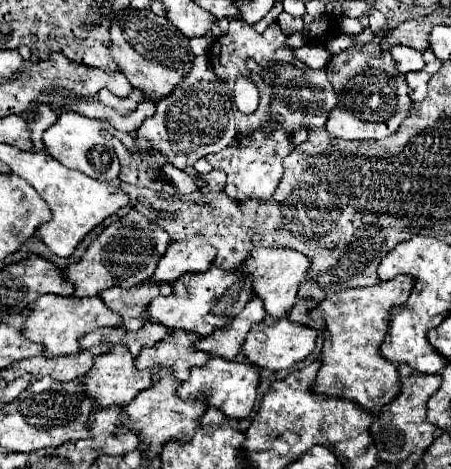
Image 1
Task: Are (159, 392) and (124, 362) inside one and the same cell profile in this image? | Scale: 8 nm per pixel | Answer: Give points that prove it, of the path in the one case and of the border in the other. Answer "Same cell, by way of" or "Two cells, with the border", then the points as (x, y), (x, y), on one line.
Two cells, with the border (123, 406), (129, 405), (138, 396), (138, 393), (150, 389), (153, 385), (154, 375), (161, 368)

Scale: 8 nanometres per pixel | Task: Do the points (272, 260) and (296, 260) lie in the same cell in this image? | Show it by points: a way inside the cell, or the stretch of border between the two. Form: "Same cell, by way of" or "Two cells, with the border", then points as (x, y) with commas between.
Same cell, by way of (284, 258)

